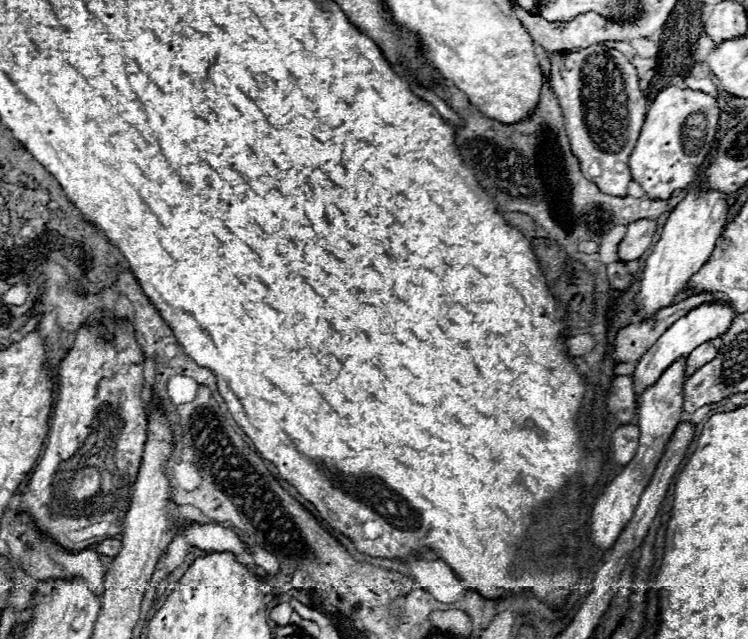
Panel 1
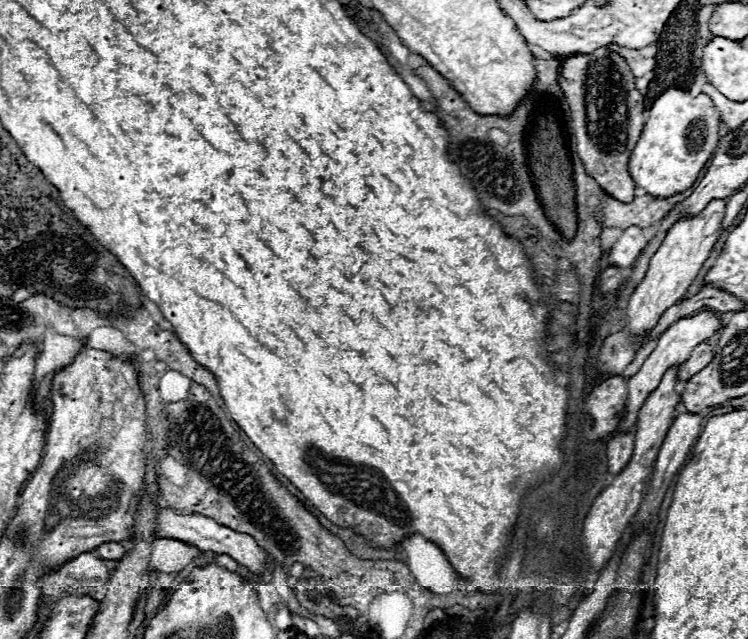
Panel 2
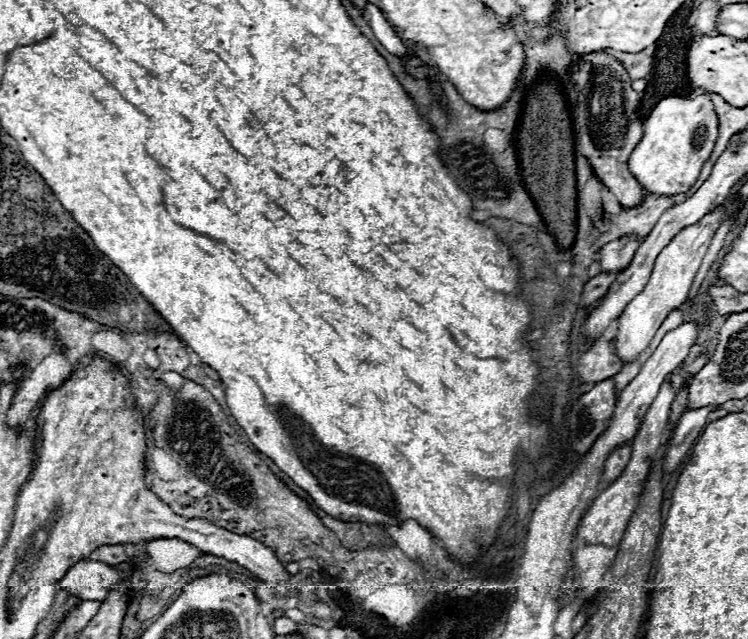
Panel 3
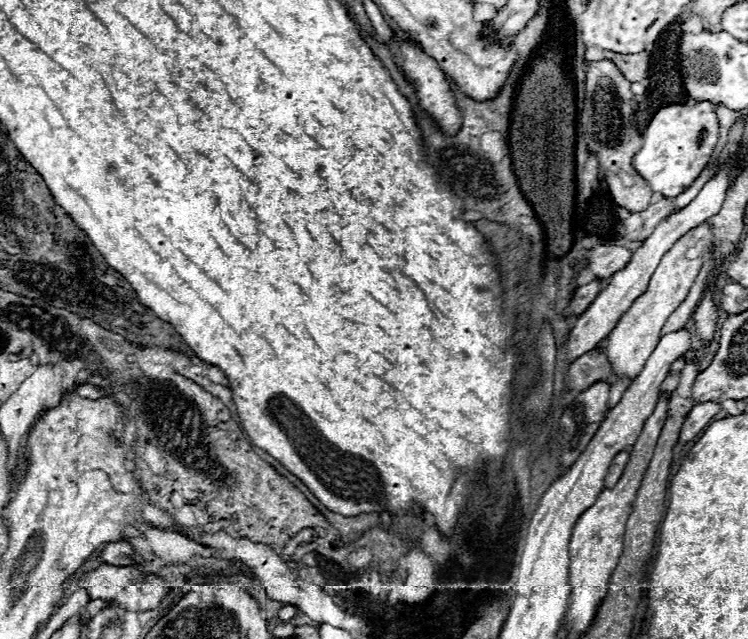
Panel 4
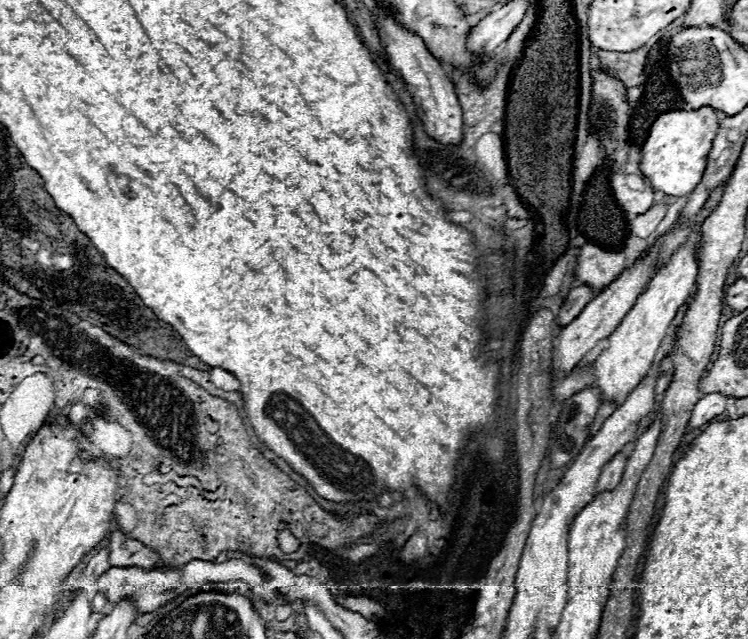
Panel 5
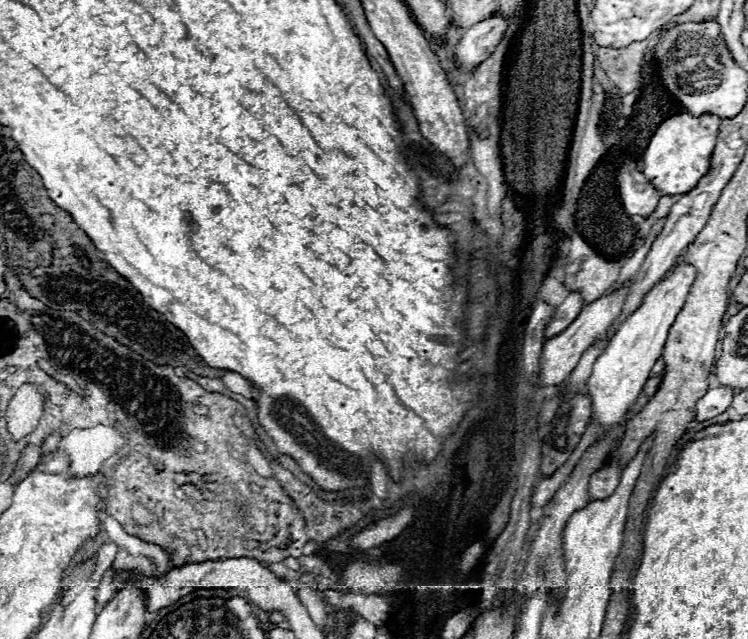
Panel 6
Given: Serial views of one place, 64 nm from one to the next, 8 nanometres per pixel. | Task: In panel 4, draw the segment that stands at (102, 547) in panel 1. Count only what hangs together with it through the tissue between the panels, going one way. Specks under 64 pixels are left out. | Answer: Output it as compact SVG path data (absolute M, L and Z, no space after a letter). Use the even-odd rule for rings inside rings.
M118 540L106 544L106 548L102 550L102 558L106 564L112 566L132 566L136 560L136 552L132 544L128 544L126 540Z

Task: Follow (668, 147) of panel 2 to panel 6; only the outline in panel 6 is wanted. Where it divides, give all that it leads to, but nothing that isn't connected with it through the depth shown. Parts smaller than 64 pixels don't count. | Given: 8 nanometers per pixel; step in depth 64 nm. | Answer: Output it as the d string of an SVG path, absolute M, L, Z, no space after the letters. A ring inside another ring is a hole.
M676 114L672 118L666 118L654 132L642 156L642 172L650 180L650 184L668 196L694 190L694 186L698 186L698 182L710 170L710 158L716 146L718 126L720 118L712 114L704 114L700 118L692 114Z

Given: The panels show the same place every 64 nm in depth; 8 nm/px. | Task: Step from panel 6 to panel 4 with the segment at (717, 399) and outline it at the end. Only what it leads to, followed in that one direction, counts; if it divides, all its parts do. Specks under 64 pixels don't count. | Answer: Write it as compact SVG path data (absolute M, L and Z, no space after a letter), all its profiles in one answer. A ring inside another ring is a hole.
M700 402L696 404L690 414L684 420L682 432L680 432L680 444L690 442L702 428L706 428L712 420L712 416L716 416L720 412L720 404L718 402Z

